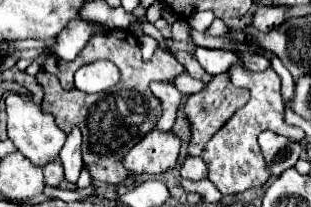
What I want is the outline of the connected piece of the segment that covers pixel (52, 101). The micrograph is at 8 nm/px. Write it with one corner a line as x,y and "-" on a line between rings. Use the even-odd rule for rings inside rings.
115,29
115,31
107,31
105,35
97,35
97,37
91,37
87,41
87,45
83,47
83,53
77,55
75,61
63,61
63,59
57,59
57,57
51,57
45,65
45,71
37,75
37,81
43,85
45,89
45,99
43,99
43,109
47,113
51,113
55,117
55,125
69,133
73,127
79,127
81,133
83,133
83,163
85,167
89,169
91,177
95,181
101,181
101,183
109,183
109,185
121,185
125,183
125,179
133,173
129,173
129,169
123,169
123,157
125,153
135,145
139,143
139,139
149,133
157,121
161,119
161,101
155,99
155,95
151,93
149,89
149,83
151,81
163,81
167,77
175,77
183,71
183,65
171,55
171,53
165,53
163,49
159,49
151,61
143,61
141,59
141,51
139,51
139,45
137,45
137,37
131,33
131,31
123,31
123,29
-
99,59
107,59
107,61
113,61
119,71
121,71
121,79
119,83
113,87
113,91
101,91
101,93
95,93
95,95
89,95
89,93
83,93
79,89
73,87
73,73
85,65
85,63
93,63
93,61
99,61

